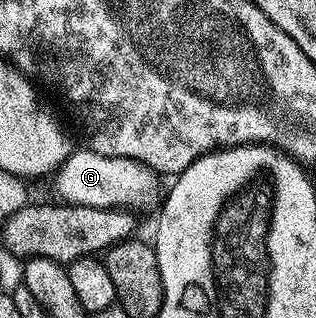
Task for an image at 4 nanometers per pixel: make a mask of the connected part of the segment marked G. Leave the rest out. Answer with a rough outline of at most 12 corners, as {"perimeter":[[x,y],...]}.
{"perimeter":[[73,148],[54,180],[70,205],[159,206],[162,177],[134,159]]}

